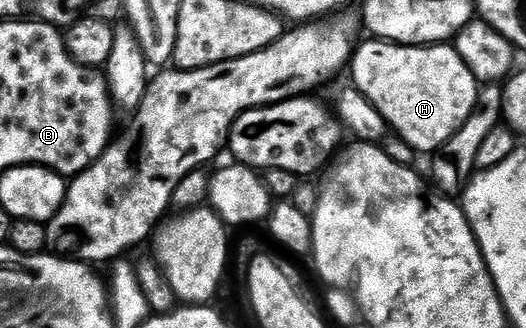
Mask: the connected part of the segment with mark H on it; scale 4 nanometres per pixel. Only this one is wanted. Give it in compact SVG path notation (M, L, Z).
M367 41L359 43L352 55L355 88L413 150L439 150L476 108L478 83L470 68L448 44L401 46L399 42Z

